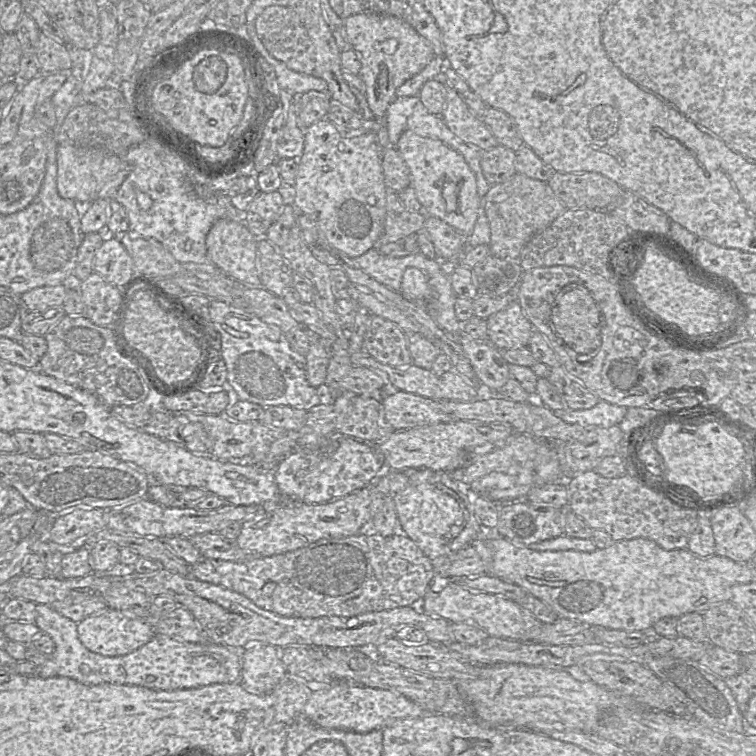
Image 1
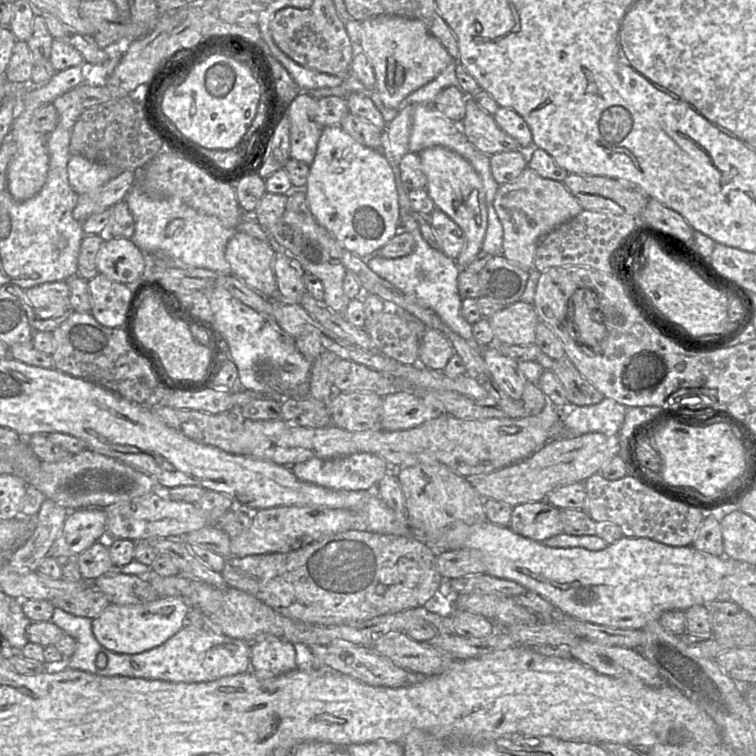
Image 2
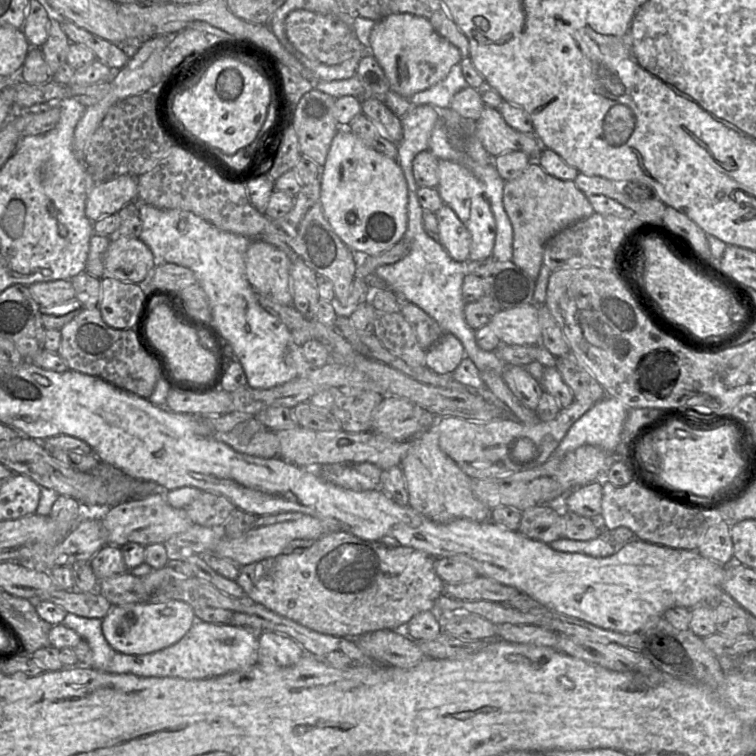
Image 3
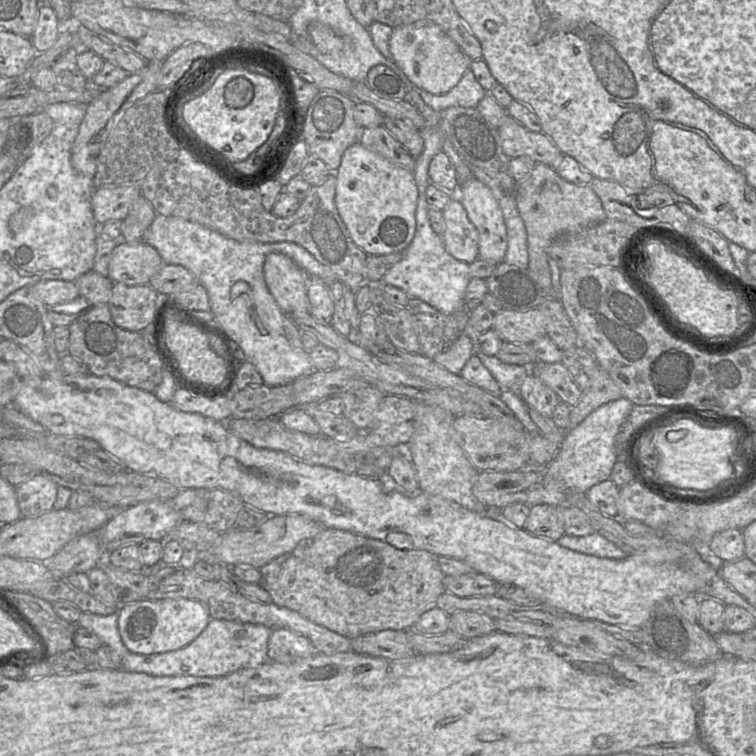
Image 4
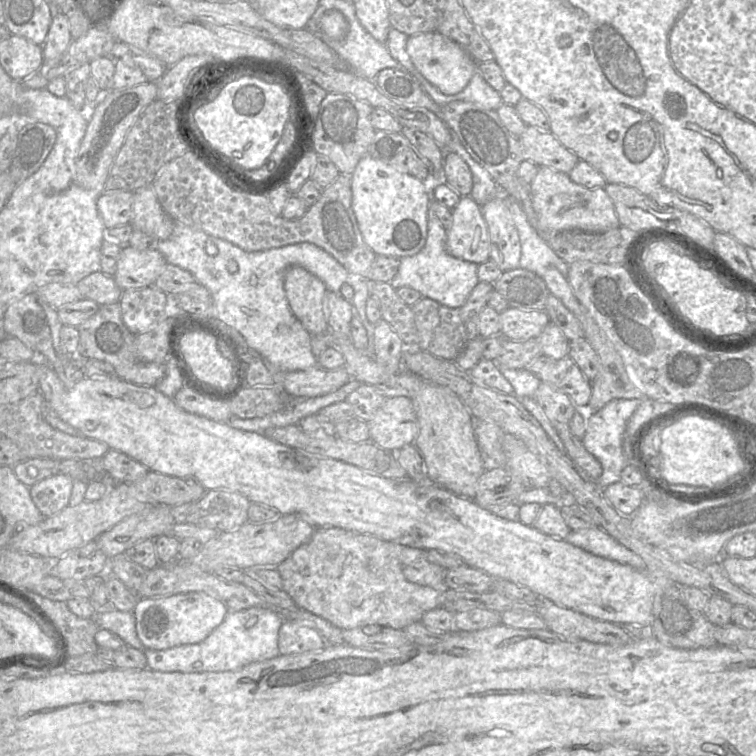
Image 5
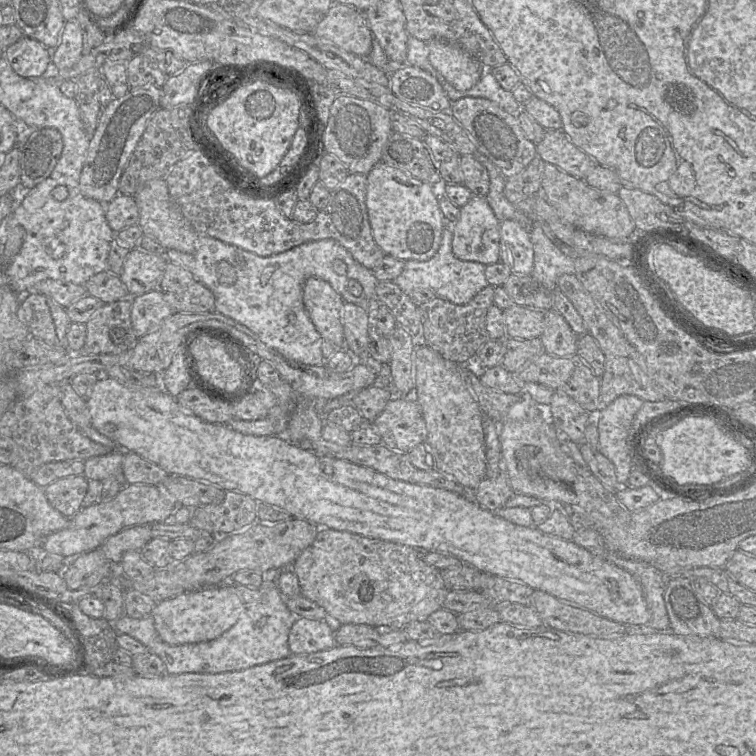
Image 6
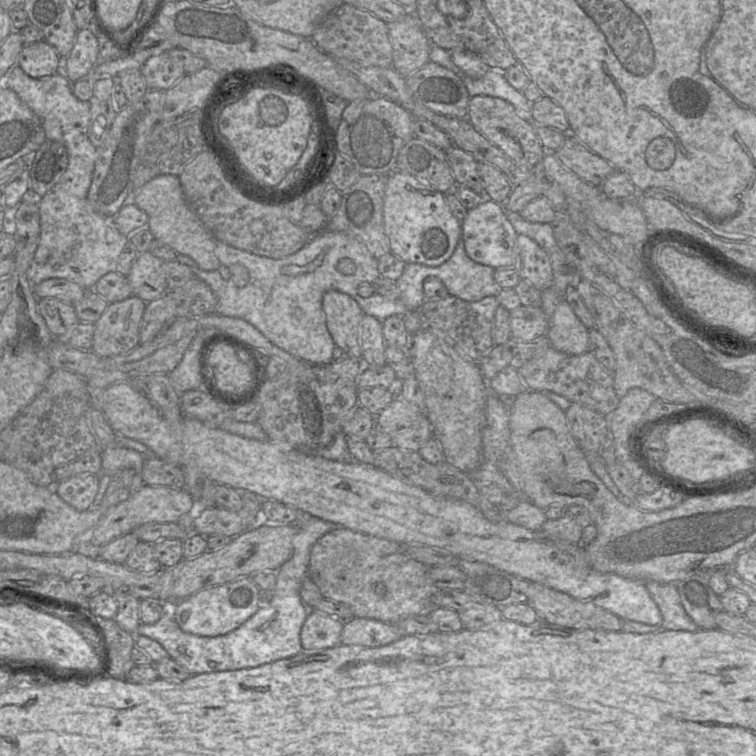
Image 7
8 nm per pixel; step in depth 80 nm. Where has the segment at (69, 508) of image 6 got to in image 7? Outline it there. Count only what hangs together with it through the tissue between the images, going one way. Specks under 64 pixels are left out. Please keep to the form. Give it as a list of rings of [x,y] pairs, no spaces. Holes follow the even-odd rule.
[[[100,474],[70,476],[58,482],[53,489],[73,508],[86,511],[93,505],[99,489],[100,476]]]

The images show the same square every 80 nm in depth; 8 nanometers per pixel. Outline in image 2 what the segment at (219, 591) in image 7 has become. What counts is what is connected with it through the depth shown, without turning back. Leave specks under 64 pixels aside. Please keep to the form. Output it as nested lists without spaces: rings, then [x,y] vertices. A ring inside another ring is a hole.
[[[158,597],[143,605],[110,604],[98,617],[92,619],[92,632],[100,645],[108,651],[138,654],[162,645],[179,632],[185,625],[190,608],[179,597]]]

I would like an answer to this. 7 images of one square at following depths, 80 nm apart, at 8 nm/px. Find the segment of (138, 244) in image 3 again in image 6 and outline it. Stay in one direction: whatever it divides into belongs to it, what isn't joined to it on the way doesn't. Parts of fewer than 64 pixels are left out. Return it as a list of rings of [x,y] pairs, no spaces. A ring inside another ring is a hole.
[[[133,248],[126,256],[120,279],[130,297],[159,289],[168,261],[142,249]]]

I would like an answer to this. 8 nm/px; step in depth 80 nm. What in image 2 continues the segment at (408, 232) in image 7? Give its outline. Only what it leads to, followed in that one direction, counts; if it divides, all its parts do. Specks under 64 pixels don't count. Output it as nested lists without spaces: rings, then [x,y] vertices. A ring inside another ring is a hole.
[[[340,126],[323,127],[304,190],[315,220],[347,251],[368,258],[400,230],[400,205],[393,169],[383,153],[368,148]]]

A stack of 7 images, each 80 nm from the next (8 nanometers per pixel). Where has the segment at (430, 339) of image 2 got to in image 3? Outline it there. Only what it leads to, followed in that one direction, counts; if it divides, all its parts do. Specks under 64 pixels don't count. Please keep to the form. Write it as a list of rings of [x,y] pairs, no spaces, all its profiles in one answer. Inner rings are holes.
[[[445,332],[432,347],[425,350],[425,365],[437,373],[451,374],[465,356],[465,349],[460,340]]]

